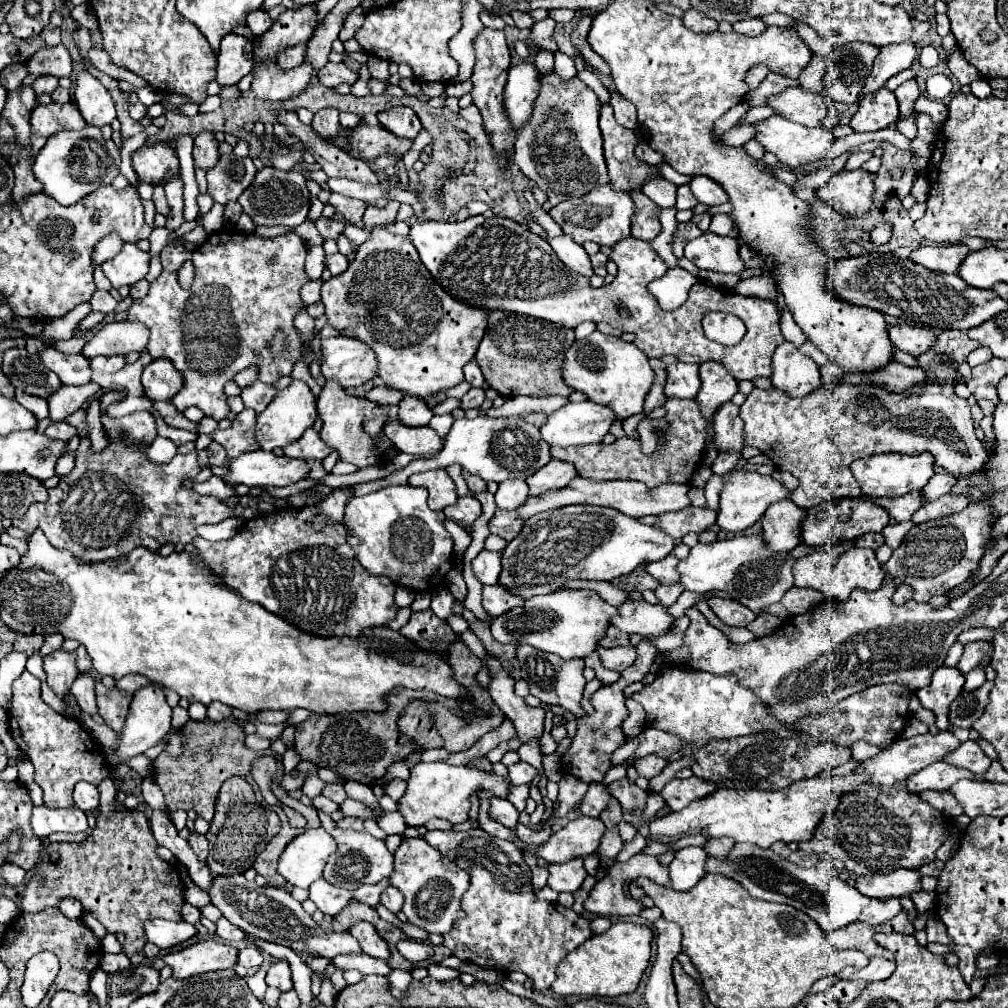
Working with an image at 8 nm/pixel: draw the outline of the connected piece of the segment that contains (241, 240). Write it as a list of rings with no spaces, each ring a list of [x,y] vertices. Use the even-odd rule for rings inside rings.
[[[217,231],[207,237],[207,241],[195,249],[187,251],[185,247],[173,247],[167,245],[161,251],[161,263],[163,273],[151,283],[149,293],[143,299],[135,299],[133,305],[127,309],[125,321],[135,321],[147,325],[151,331],[147,351],[153,359],[167,357],[175,369],[183,375],[183,389],[171,399],[171,403],[177,407],[177,411],[185,411],[191,405],[197,405],[203,409],[207,417],[213,419],[225,419],[229,415],[227,395],[225,395],[225,383],[235,377],[241,369],[249,365],[259,367],[259,379],[265,383],[273,383],[279,377],[291,375],[293,365],[301,357],[301,335],[293,325],[293,319],[297,313],[305,309],[305,303],[299,295],[301,287],[309,283],[309,277],[305,273],[305,255],[307,245],[297,233],[277,235],[271,239],[263,239],[257,235],[245,235],[239,231]],[[185,259],[191,259],[195,263],[195,281],[189,291],[181,289],[177,283],[177,267]],[[277,327],[285,329],[289,337],[289,351],[283,357],[273,357],[267,349],[267,343],[271,339],[271,331]]]

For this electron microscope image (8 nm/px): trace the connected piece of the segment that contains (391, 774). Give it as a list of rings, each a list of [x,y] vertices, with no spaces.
[[[397,761],[393,763],[387,770],[387,773],[381,779],[373,779],[371,781],[371,787],[375,787],[377,783],[387,783],[394,778],[400,778],[407,781],[410,777],[410,769],[407,767],[404,761]]]

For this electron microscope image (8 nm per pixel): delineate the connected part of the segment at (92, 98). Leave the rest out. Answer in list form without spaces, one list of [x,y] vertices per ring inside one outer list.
[[[81,71],[77,77],[77,87],[75,87],[75,99],[77,107],[87,121],[87,125],[95,127],[105,127],[111,125],[115,115],[115,103],[109,95],[109,91],[101,85],[101,81],[87,71]]]

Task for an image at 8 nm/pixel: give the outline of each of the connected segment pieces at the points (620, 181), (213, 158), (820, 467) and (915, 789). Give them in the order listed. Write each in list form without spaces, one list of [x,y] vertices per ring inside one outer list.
[[[601,103],[599,127],[605,141],[603,151],[611,185],[615,189],[623,189],[629,193],[631,189],[639,189],[651,177],[657,177],[653,165],[641,163],[635,157],[635,147],[639,139],[631,129],[625,129],[615,121],[613,107],[609,103]]]
[[[199,133],[199,137],[195,137],[193,147],[195,167],[211,169],[217,163],[217,157],[219,157],[219,143],[215,139],[215,133]]]
[[[943,331],[937,337],[937,343],[927,349],[927,353],[917,355],[919,369],[927,369],[927,373],[935,377],[935,385],[913,385],[911,389],[907,389],[907,393],[887,393],[887,389],[883,389],[881,385],[869,385],[867,393],[857,393],[857,389],[851,389],[853,393],[849,397],[847,393],[843,393],[841,397],[841,389],[837,395],[833,391],[831,397],[831,391],[827,393],[823,385],[805,397],[789,397],[779,389],[753,389],[747,395],[747,401],[741,405],[741,419],[745,423],[745,445],[757,447],[761,453],[775,461],[775,467],[779,467],[781,471],[789,471],[799,479],[799,487],[791,493],[791,501],[801,509],[815,507],[819,505],[819,501],[861,497],[859,483],[855,481],[849,465],[873,453],[917,455],[929,451],[933,453],[937,465],[945,467],[953,477],[975,473],[983,469],[983,463],[987,461],[987,449],[975,437],[969,401],[955,395],[953,385],[959,365],[967,361],[967,355],[973,349],[977,349],[977,343],[971,341],[965,331]]]
[[[939,761],[935,765],[927,765],[927,769],[921,769],[915,775],[907,777],[907,789],[911,789],[911,793],[921,793],[927,789],[947,791],[955,781],[971,779],[971,777],[975,777],[975,775],[967,773],[967,769],[959,769],[955,765]]]

